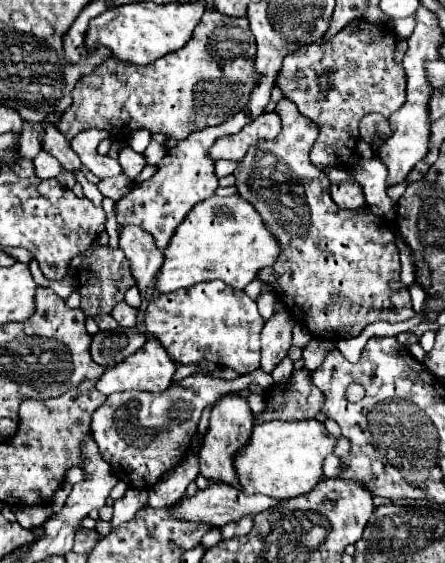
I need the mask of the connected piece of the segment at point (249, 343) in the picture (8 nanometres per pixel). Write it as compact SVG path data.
M206 281L190 289L160 295L150 303L148 315L152 333L168 355L182 365L206 359L222 367L232 367L238 373L252 373L260 367L260 333L264 319L254 299L240 289L228 289L224 281Z

